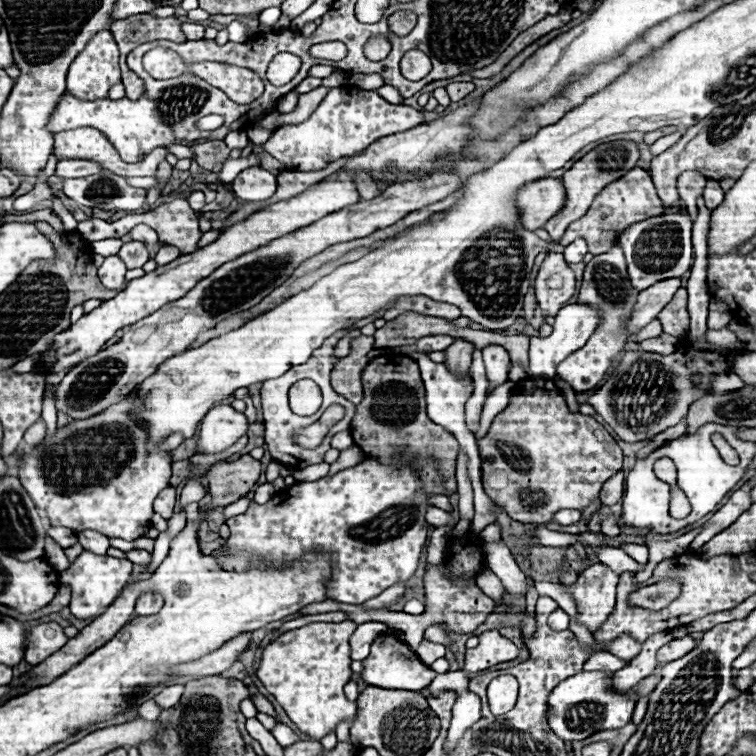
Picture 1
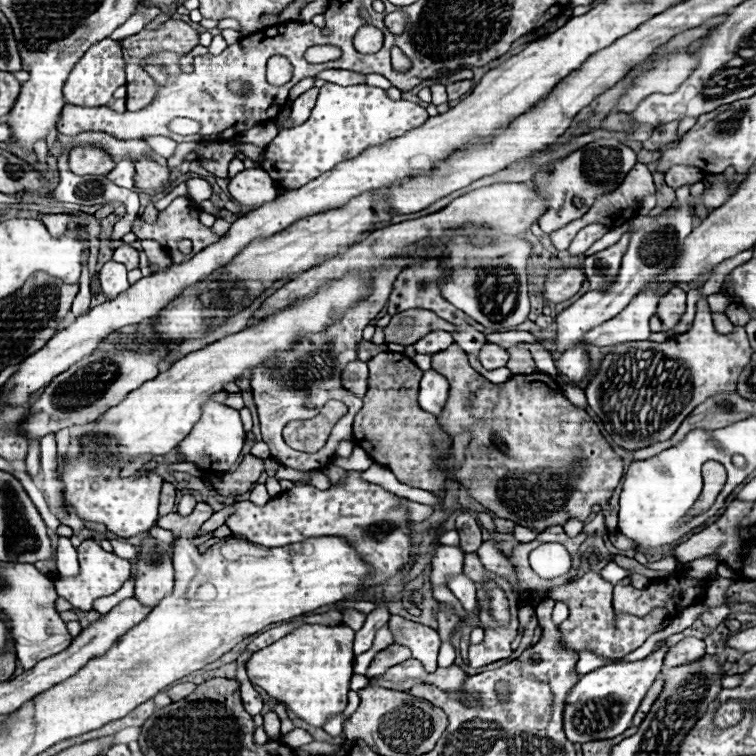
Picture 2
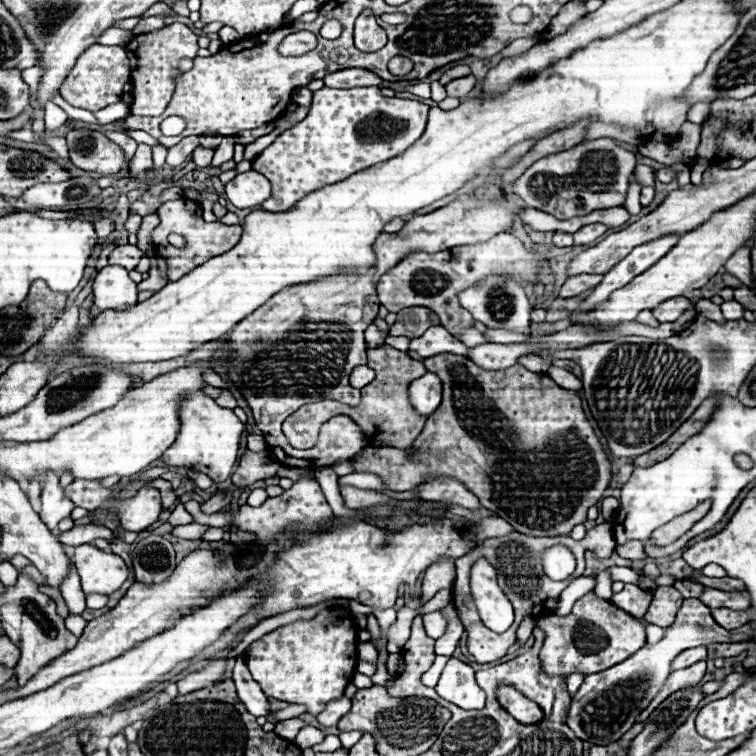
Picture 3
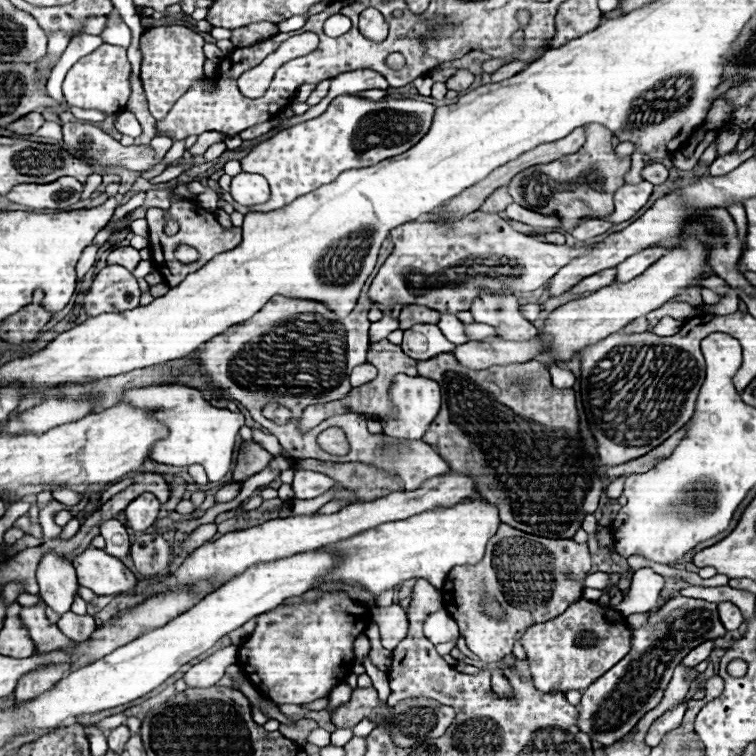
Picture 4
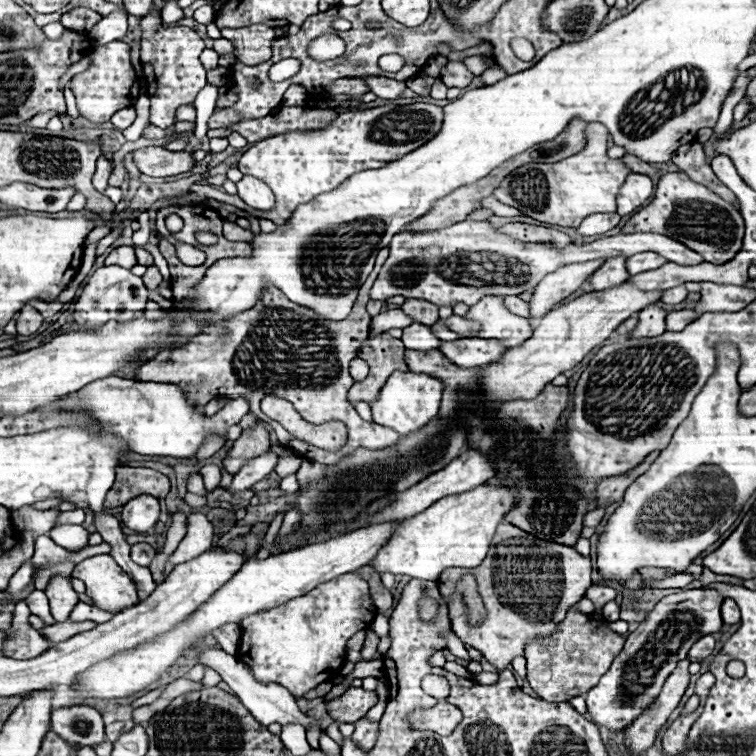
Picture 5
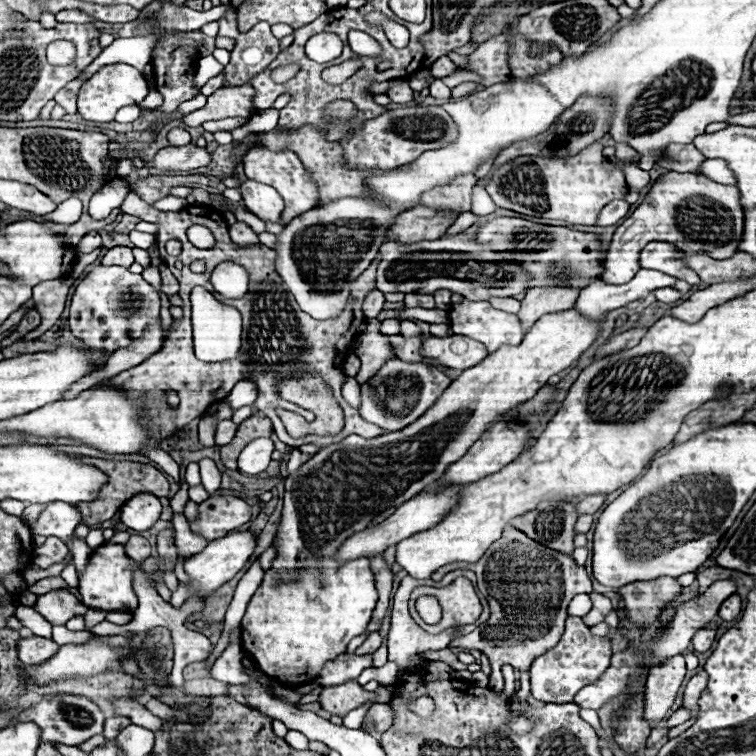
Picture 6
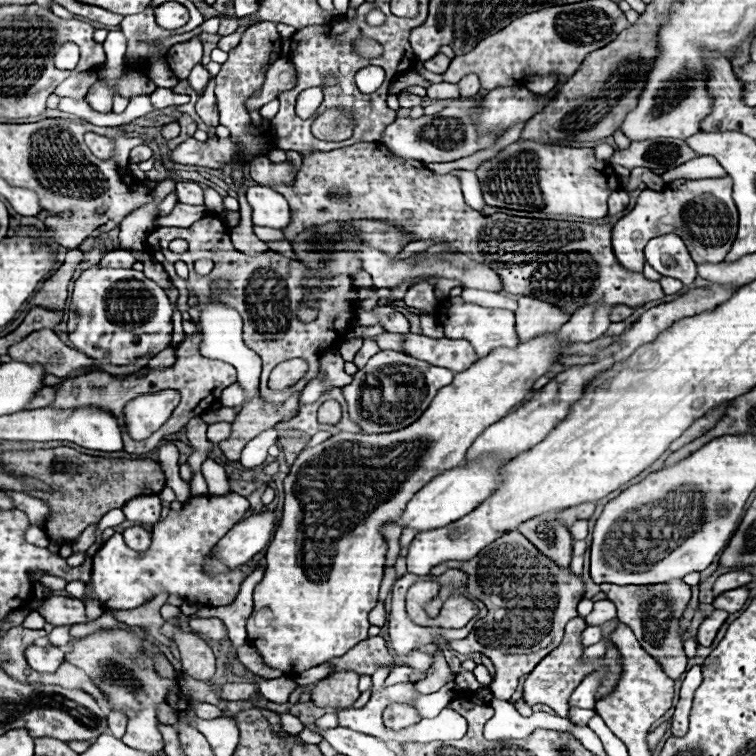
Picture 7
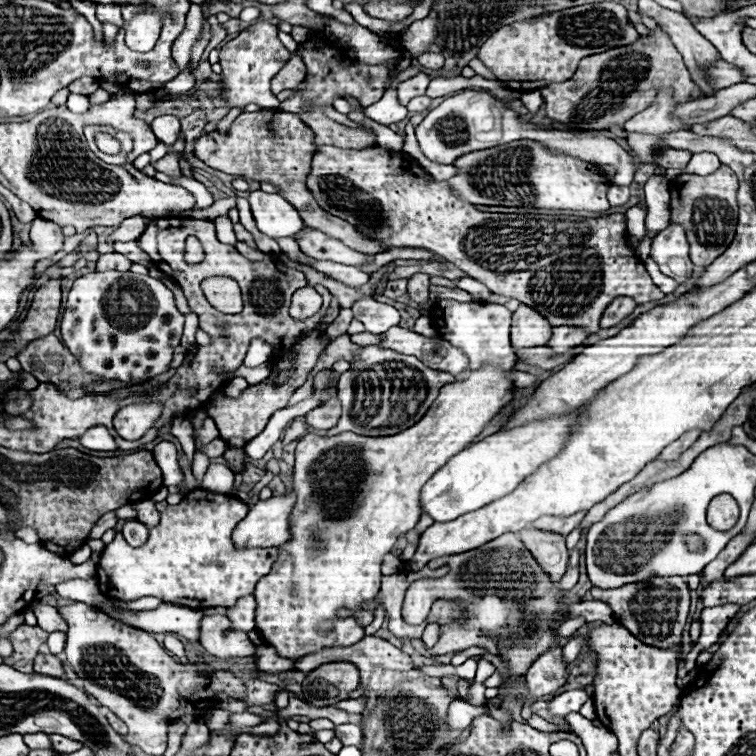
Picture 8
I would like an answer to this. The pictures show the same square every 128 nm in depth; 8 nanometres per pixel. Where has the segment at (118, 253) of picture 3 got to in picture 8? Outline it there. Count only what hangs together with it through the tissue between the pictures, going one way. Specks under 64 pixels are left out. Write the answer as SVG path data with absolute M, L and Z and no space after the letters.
M112 252L112 254L102 254L96 262L96 270L130 270L130 260L124 254Z

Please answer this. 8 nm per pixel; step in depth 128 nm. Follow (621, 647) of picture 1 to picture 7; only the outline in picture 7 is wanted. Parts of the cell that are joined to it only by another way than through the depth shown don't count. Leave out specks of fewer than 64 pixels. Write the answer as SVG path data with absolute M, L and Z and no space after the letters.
M576 616L574 620L570 620L566 624L566 632L564 632L562 644L554 652L550 652L548 656L544 656L538 662L538 666L528 674L528 678L524 682L524 702L528 706L546 704L546 706L554 708L560 718L568 718L568 708L570 708L568 706L568 696L570 696L570 692L574 692L574 688L582 682L582 678L586 674L590 674L592 670L596 670L596 666L598 666L598 660L588 662L588 664L580 662L582 650L584 650L584 646L580 644L580 634L582 634L584 628L586 628L584 618Z

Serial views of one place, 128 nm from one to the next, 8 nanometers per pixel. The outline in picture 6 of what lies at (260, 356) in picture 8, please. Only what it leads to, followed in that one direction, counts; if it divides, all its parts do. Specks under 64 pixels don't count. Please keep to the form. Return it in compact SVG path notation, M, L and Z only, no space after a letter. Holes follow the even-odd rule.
M204 288L192 290L192 324L194 324L194 350L198 359L205 362L219 362L237 358L241 352L242 320L240 312L232 306L222 304L212 292ZM242 378L236 386L234 386L234 396L230 396L230 404L232 410L240 408L240 406L252 406L254 400L258 396L258 388L254 384L254 380L250 378Z

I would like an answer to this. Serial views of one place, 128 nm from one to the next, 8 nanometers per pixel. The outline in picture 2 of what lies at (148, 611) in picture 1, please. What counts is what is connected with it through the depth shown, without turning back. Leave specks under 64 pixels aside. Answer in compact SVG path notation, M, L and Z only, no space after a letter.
M146 538L136 556L136 598L154 608L174 588L172 550L158 546L156 538Z

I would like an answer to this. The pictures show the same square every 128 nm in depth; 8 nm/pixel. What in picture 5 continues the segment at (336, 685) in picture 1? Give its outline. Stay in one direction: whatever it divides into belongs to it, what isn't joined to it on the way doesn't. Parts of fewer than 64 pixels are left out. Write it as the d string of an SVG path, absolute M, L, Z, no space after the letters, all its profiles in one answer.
M348 572L348 576L336 576L332 582L322 582L312 592L294 600L288 600L286 604L280 604L278 608L246 616L240 622L242 634L240 634L236 658L248 664L256 680L280 684L288 688L292 696L302 698L308 690L314 690L318 684L332 680L340 672L346 660L346 642L358 630L368 628L374 616L376 616L376 608L370 596L368 582L358 572Z

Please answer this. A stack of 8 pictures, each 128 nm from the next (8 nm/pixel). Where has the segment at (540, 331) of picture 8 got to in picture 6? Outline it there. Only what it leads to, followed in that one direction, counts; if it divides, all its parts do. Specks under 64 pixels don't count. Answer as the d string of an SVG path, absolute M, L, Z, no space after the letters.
M542 286L526 290L522 308L518 312L522 328L532 328L532 324L536 324L536 320L540 320L544 314L556 314L574 308L576 298L578 288L572 286Z

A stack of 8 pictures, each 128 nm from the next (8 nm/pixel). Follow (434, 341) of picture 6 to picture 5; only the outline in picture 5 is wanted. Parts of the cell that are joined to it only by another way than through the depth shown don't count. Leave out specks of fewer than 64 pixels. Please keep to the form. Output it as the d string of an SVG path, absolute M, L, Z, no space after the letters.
M458 338L454 342L442 342L438 350L460 368L478 368L498 360L506 348L498 340Z

